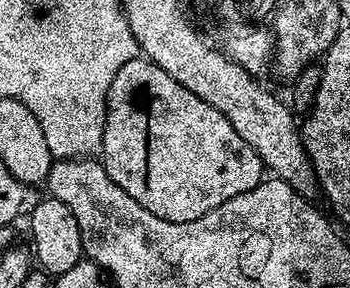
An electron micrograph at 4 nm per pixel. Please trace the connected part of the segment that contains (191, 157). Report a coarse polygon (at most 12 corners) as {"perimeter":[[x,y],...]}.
{"perimeter":[[137,56],[99,160],[139,207],[207,215],[263,179],[199,95]]}

